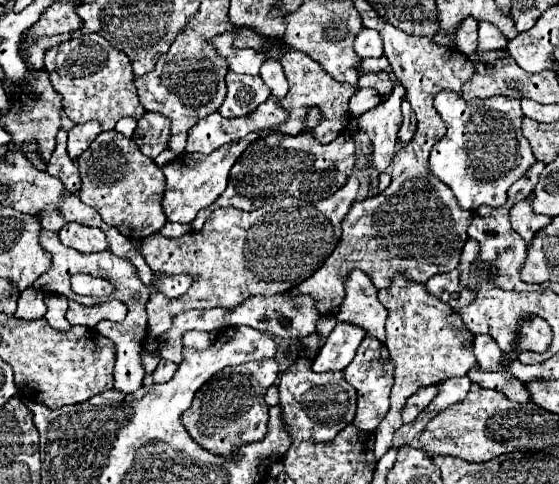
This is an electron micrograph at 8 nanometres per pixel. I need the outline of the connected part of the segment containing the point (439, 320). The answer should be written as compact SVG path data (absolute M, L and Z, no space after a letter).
M396 275L396 279L388 289L378 291L378 301L388 311L386 347L390 353L390 361L394 365L390 411L374 431L376 437L374 455L376 459L382 459L382 455L392 447L394 431L402 427L400 413L404 401L420 387L438 385L444 379L466 375L476 365L476 359L472 353L474 335L464 327L460 315L456 315L456 311L446 303L442 303L440 299L430 297L422 283L412 283L402 275Z

